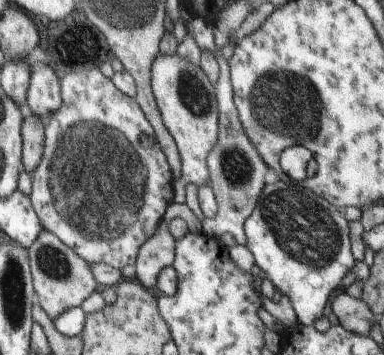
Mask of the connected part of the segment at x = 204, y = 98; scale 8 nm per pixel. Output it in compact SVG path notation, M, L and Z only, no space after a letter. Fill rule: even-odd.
M157 52L151 66L149 68L149 84L159 116L163 121L163 126L171 135L176 144L177 154L181 163L181 176L173 180L173 196L171 203L183 204L185 202L185 185L194 184L195 186L208 186L209 173L205 160L207 154L213 150L215 142L217 142L217 107L214 93L214 85L212 85L207 76L203 74L200 66L193 66L187 60L179 58L176 52L173 54L162 54Z

